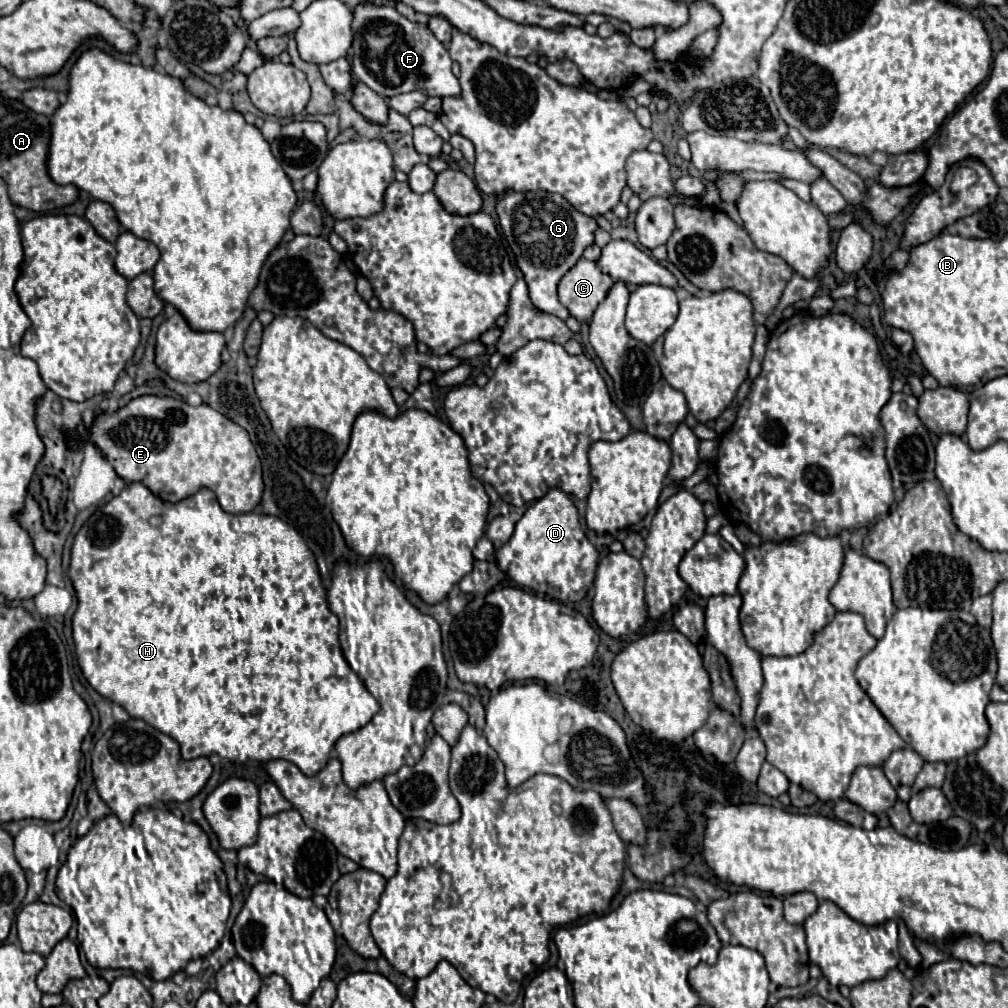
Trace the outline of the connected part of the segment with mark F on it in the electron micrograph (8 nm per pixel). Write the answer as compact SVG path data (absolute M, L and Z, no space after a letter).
M368 2L368 4L360 4L354 8L354 26L352 28L354 28L354 44L350 50L352 70L376 94L386 98L386 96L420 90L428 96L438 96L438 98L460 96L460 82L452 74L452 58L448 56L448 50L444 48L444 44L438 42L426 26L410 22L408 18L398 14L396 8L374 6L372 2Z

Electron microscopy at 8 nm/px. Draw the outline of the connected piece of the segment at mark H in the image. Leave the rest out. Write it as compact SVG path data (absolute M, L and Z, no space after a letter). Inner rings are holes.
M132 482L102 508L96 508L96 512L82 524L80 532L74 536L68 576L78 598L78 608L72 616L72 638L76 644L76 660L84 678L100 696L122 706L132 718L142 718L146 724L152 724L152 728L172 736L180 744L182 760L194 760L210 754L218 754L238 764L248 760L272 762L282 758L296 764L304 774L314 776L328 762L334 742L340 736L368 724L380 710L376 698L364 688L362 680L350 670L342 656L336 630L338 620L328 608L326 590L322 586L312 550L290 524L276 516L256 512L228 514L208 488L170 504L154 496L144 484ZM154 514L162 518L160 526L150 526L150 518Z

